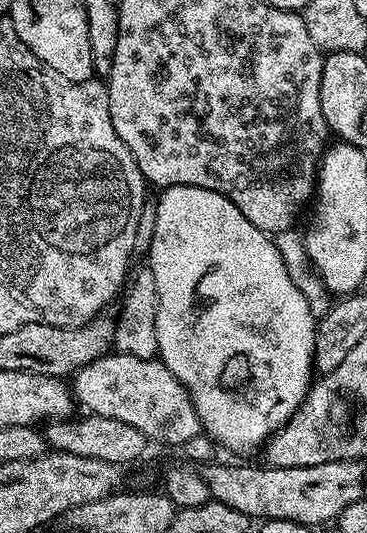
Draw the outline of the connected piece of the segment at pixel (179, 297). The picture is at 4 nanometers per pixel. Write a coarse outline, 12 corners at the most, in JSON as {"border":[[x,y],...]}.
{"border":[[226,196],[156,197],[158,357],[223,450],[315,376],[316,320]]}

